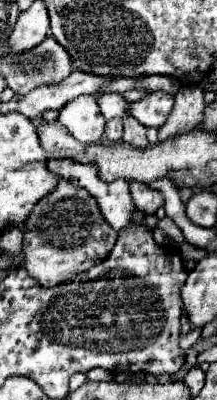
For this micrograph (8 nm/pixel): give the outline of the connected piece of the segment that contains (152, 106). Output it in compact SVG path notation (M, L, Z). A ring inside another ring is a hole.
M152 92L144 100L134 102L130 108L130 114L144 126L152 126L160 130L174 108L174 96L166 92Z

